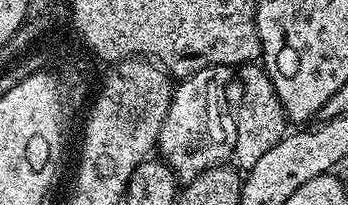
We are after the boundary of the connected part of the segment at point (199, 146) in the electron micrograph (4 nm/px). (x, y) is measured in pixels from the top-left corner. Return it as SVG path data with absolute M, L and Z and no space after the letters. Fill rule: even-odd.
M208 66L176 83L155 150L171 168L178 183L195 180L195 176L212 166L228 163L233 157L237 120L231 106L229 110L229 74L228 66Z

